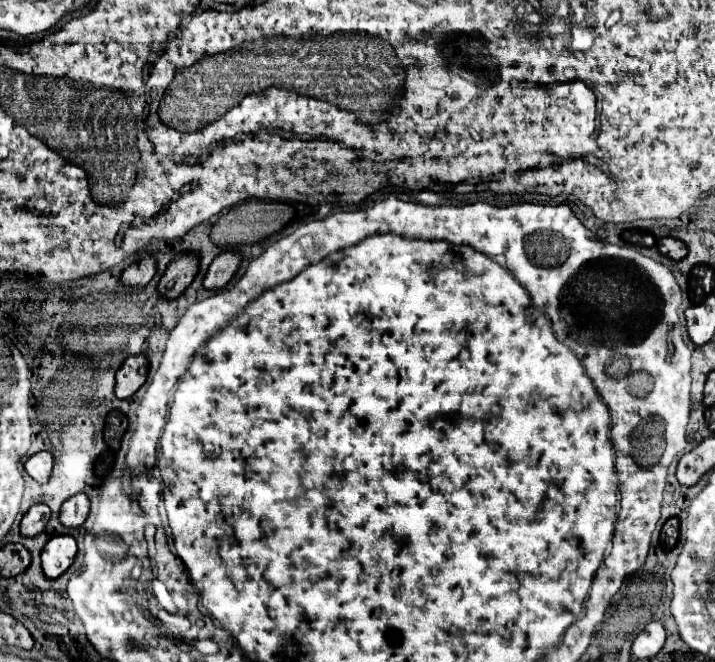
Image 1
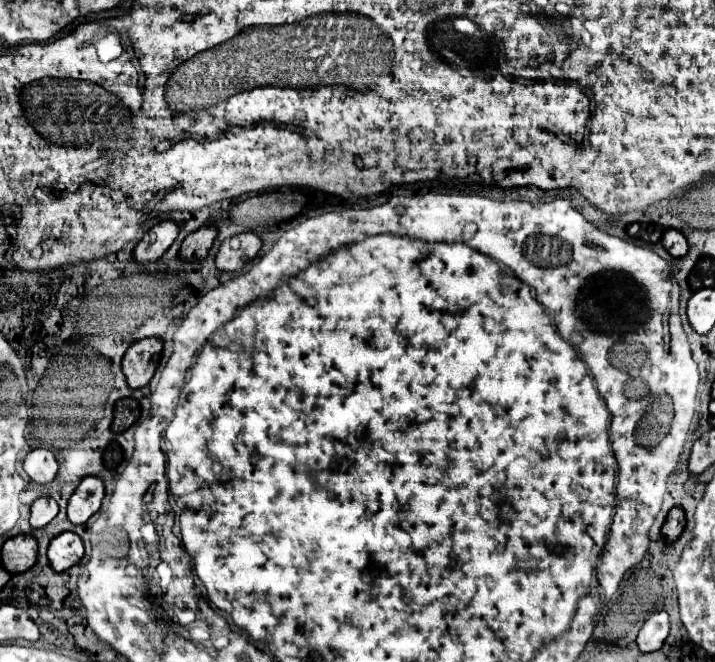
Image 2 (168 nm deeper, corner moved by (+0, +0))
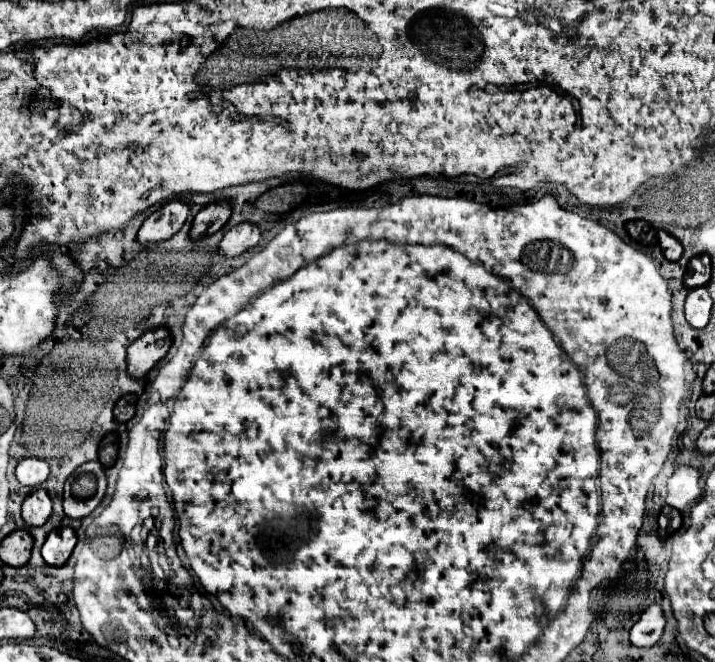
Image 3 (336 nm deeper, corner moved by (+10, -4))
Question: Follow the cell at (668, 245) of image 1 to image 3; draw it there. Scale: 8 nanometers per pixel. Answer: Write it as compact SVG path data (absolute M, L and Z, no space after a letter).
M660 230L658 232L658 238L660 238L660 246L662 246L662 252L668 260L680 260L682 256L682 244L668 232Z

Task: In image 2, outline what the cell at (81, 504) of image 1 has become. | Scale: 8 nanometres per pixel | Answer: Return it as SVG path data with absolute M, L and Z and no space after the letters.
M86 476L68 500L68 520L72 524L84 524L94 512L98 512L102 496L104 496L102 480Z

